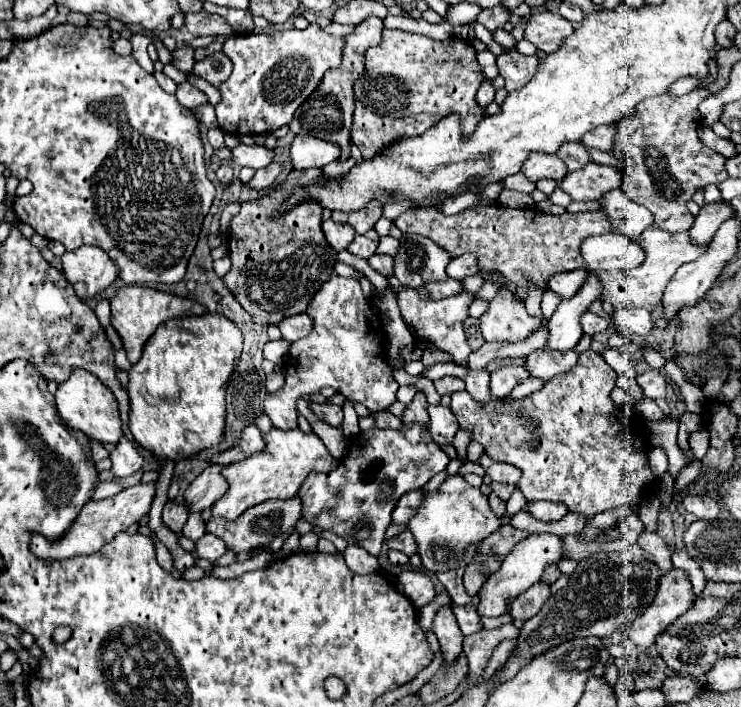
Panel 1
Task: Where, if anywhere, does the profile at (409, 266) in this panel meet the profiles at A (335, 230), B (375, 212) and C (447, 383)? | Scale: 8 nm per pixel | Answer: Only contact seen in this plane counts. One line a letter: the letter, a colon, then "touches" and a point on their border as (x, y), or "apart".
A: apart
B: apart
C: apart

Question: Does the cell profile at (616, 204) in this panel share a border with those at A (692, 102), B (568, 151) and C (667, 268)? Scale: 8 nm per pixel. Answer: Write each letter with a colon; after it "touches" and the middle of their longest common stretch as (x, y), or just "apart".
A: touches (645, 208)
B: apart
C: touches (645, 229)

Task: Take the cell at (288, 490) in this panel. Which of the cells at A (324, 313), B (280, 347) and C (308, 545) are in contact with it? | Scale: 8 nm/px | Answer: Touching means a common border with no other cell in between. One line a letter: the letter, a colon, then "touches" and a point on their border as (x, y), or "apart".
A: touches (284, 429)
B: apart
C: apart

